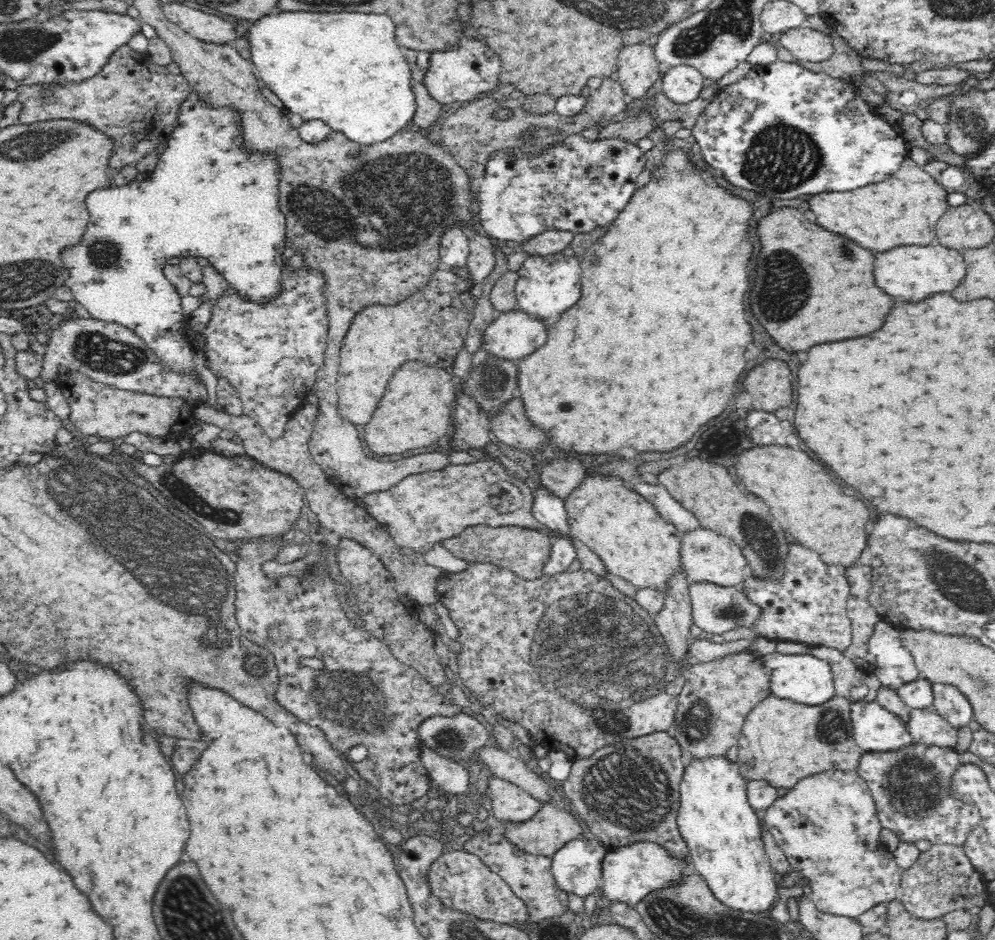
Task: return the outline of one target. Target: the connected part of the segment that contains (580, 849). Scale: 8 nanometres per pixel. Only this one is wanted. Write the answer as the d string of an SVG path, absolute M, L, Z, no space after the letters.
M574 838L551 857L551 867L559 886L568 893L587 897L601 885L605 845L590 838Z

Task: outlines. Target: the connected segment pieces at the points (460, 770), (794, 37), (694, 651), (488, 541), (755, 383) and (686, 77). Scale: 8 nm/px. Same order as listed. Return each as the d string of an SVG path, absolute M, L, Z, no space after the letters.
M426 748L421 753L421 761L431 780L434 780L446 793L468 794L470 792L466 766L450 762L438 756L438 753L432 754Z
M807 24L784 31L779 43L806 65L824 62L834 54L830 35L811 29Z
M756 634L751 639L741 638L740 640L725 642L724 644L696 638L689 641L687 651L697 661L710 662L714 659L723 658L726 654L740 652L740 650L744 650L745 648L748 649L756 637L759 636Z
M484 525L468 527L456 537L440 540L442 548L469 563L492 563L508 566L524 578L540 577L543 564L548 562L553 546L550 537L526 528L504 526L490 528Z
M766 360L752 368L744 380L754 396L754 406L762 411L772 411L792 404L790 368L784 360Z
M676 64L663 69L663 91L670 100L684 104L698 98L704 88L702 73L689 64Z

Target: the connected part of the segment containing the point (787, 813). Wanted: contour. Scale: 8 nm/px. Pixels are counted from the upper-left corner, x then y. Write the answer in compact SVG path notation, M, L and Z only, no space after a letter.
M826 770L826 772L816 772L812 776L803 778L798 781L798 784L780 798L777 798L763 813L762 824L764 830L768 831L774 840L778 843L780 850L788 857L790 864L809 880L809 886L812 889L810 899L822 911L857 918L866 910L870 910L874 904L878 902L889 902L898 899L900 880L904 869L899 867L892 859L892 854L880 842L880 831L883 826L881 817L878 814L878 809L873 799L869 784L865 778L862 778L855 770Z

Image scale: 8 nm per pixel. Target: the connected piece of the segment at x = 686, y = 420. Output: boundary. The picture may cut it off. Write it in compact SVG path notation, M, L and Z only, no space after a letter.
M674 148L674 150L668 150L666 156L664 156L664 164L662 164L662 176L652 176L649 182L646 182L642 188L637 188L634 194L630 196L628 202L624 205L624 208L618 212L618 216L614 218L611 224L608 226L607 231L600 236L597 241L586 251L586 253L580 257L581 274L582 274L582 296L580 300L574 304L574 308L568 308L566 312L562 312L556 320L556 324L552 326L547 325L548 342L546 346L542 345L540 348L536 348L532 354L525 356L519 360L519 389L520 398L525 404L526 414L534 424L542 426L548 430L548 434L552 436L552 442L560 448L566 450L576 450L576 452L610 452L618 446L630 446L630 448L636 448L636 450L670 450L670 448L676 448L680 444L684 444L704 422L708 422L710 418L714 418L716 414L720 414L724 410L724 406L728 404L732 392L736 390L736 382L742 374L742 370L746 370L746 358L744 358L744 352L746 352L746 344L752 340L752 326L750 322L746 320L746 294L748 294L748 284L750 284L750 274L748 274L748 268L750 268L750 262L754 258L754 246L752 242L748 240L748 228L750 228L750 220L754 218L754 208L750 204L750 200L738 196L738 194L732 194L728 188L722 188L722 186L710 186L704 178L702 178L702 170L698 166L696 160L692 160L692 157L686 154L686 150L682 148Z

